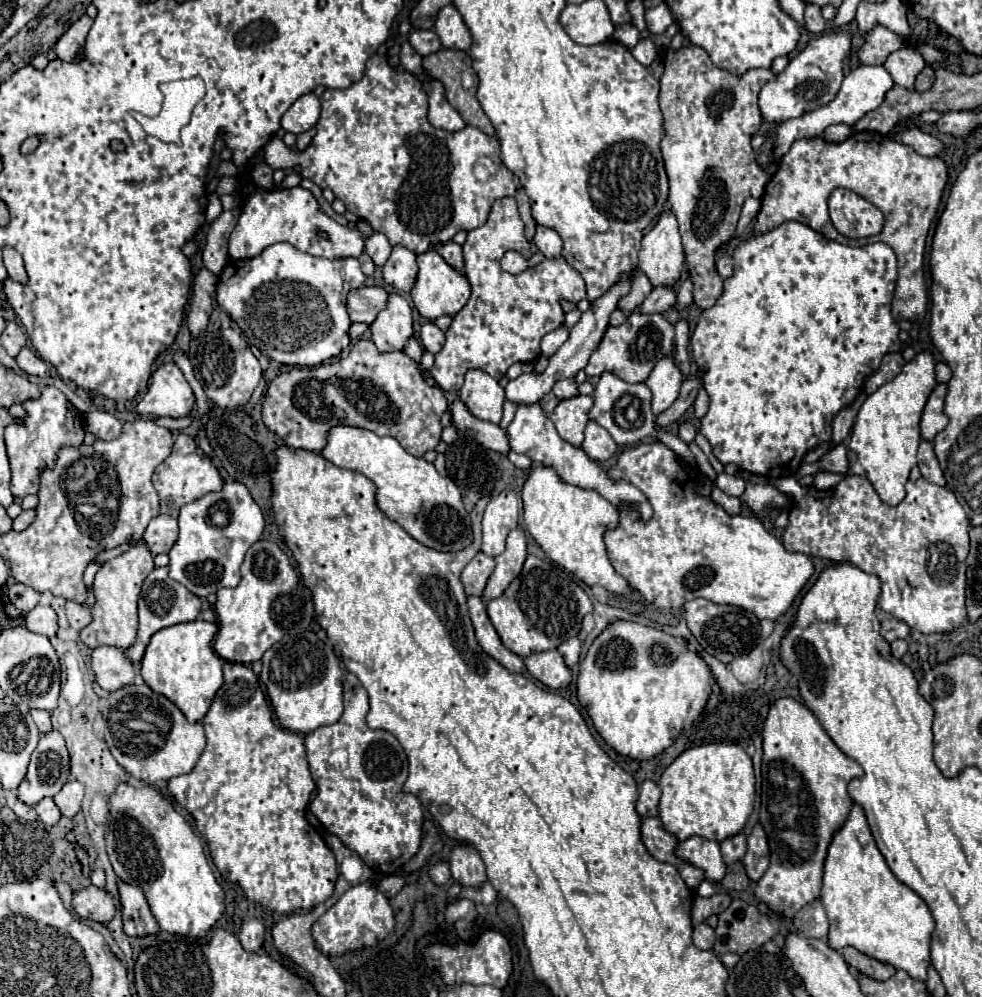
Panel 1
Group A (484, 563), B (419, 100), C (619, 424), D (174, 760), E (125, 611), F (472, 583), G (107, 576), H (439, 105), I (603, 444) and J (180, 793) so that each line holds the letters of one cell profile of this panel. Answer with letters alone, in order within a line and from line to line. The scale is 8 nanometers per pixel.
A F
B
C
D
E G
H
I
J

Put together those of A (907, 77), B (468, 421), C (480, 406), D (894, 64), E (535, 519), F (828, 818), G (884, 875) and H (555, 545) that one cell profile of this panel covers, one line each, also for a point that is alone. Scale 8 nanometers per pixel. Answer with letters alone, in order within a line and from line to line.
A D
B
C
E H
F
G

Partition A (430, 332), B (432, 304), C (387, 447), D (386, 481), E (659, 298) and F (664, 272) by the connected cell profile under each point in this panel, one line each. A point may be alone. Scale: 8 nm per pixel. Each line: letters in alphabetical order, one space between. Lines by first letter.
A
B
C D
E
F

